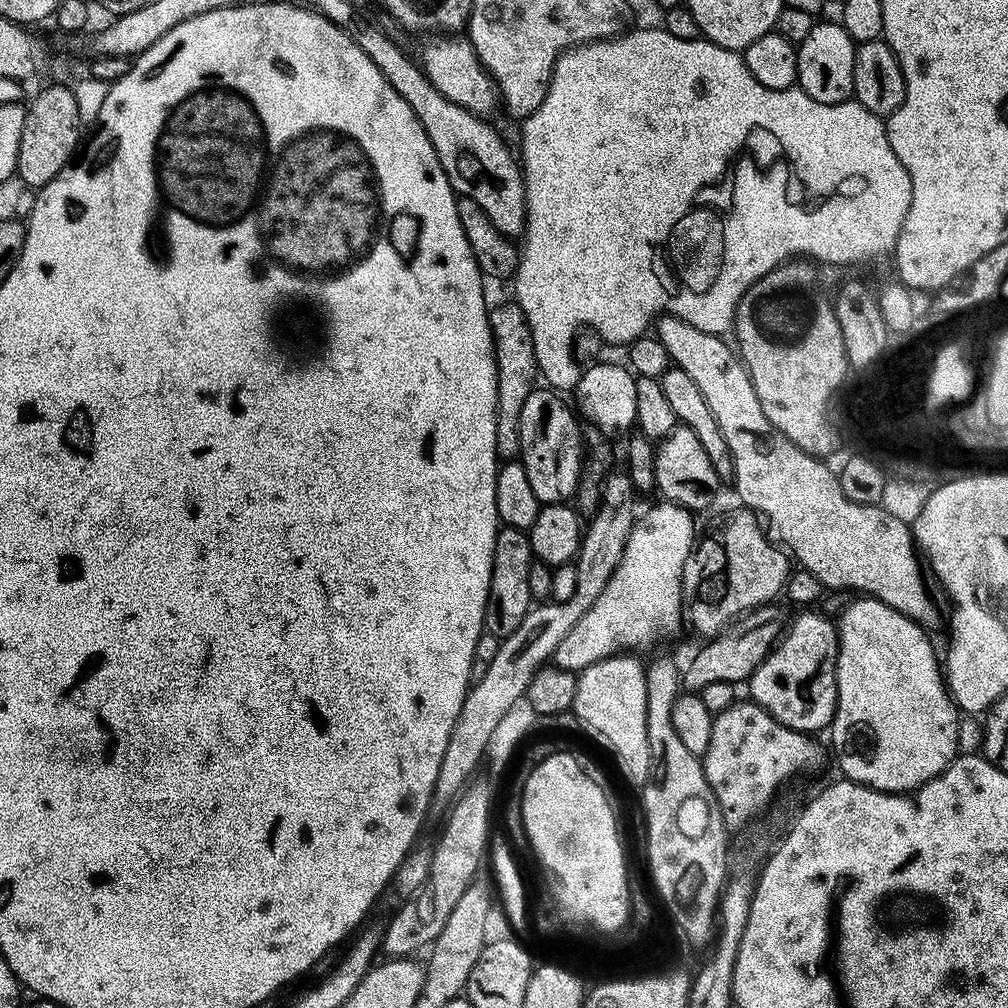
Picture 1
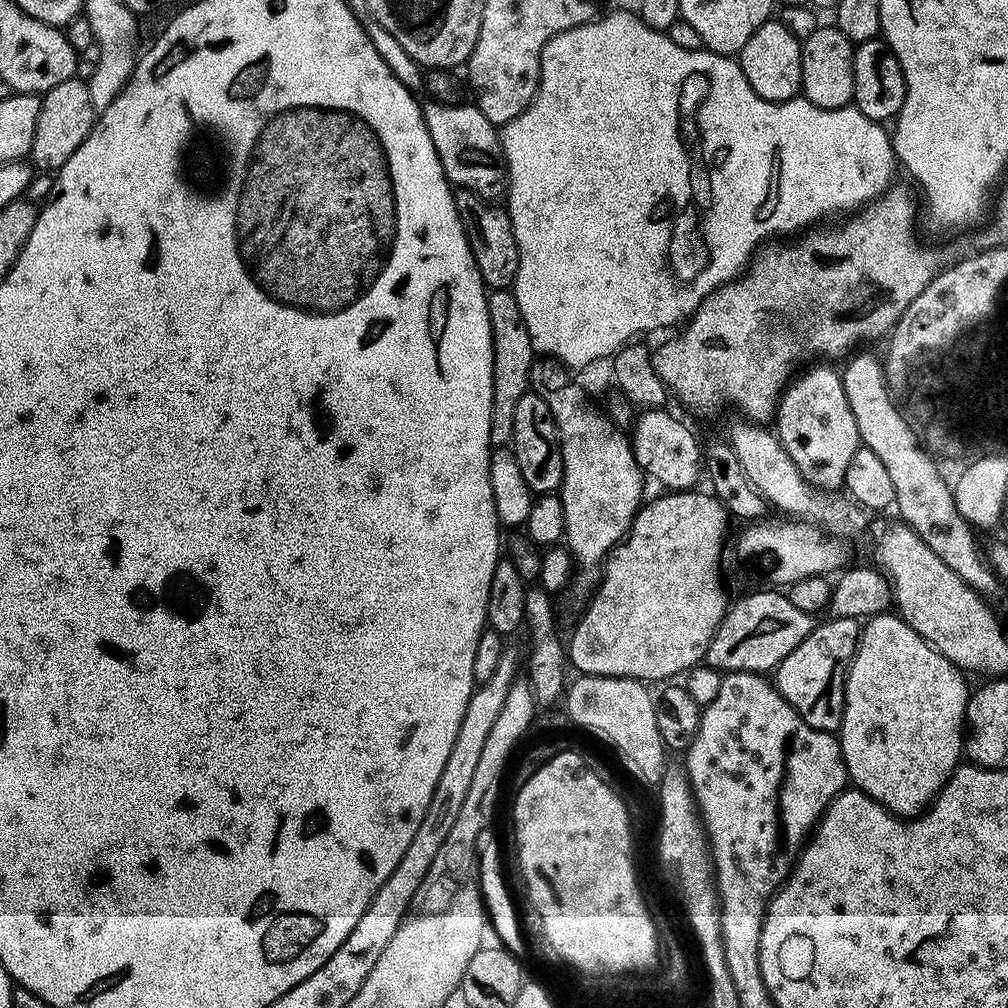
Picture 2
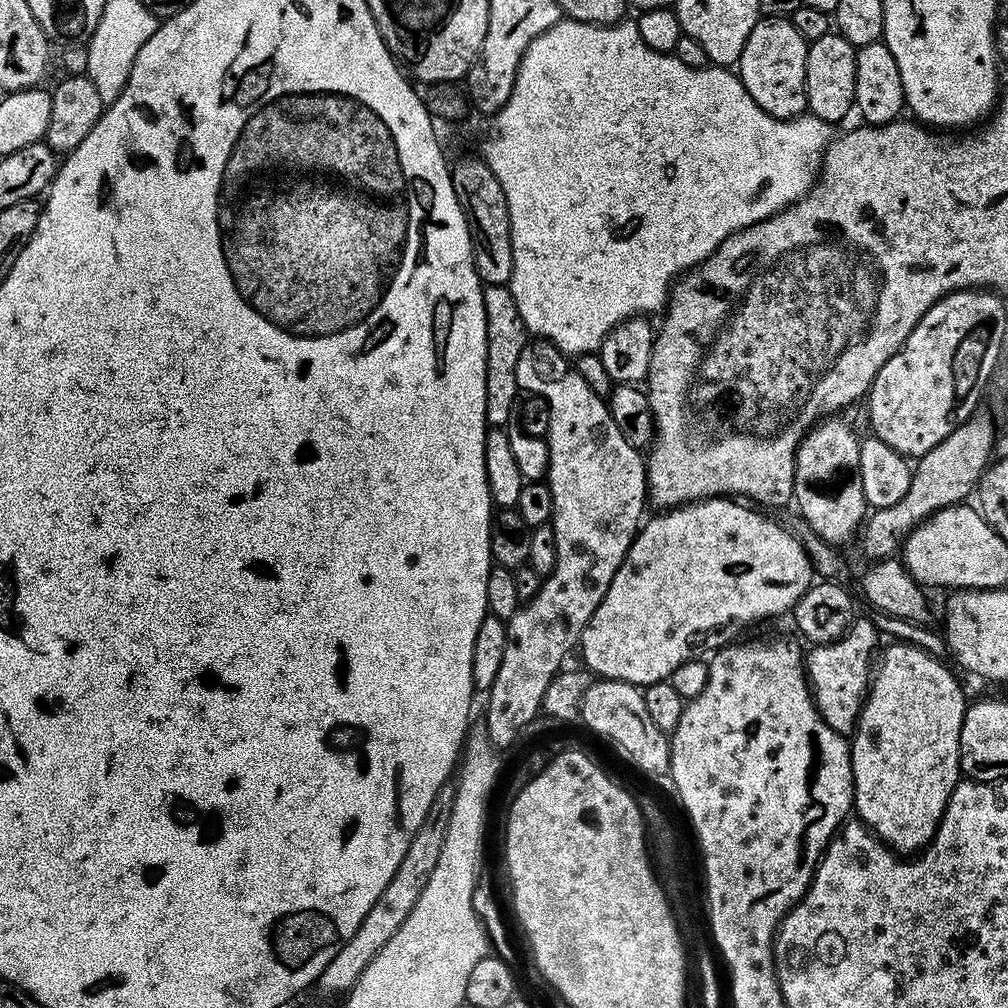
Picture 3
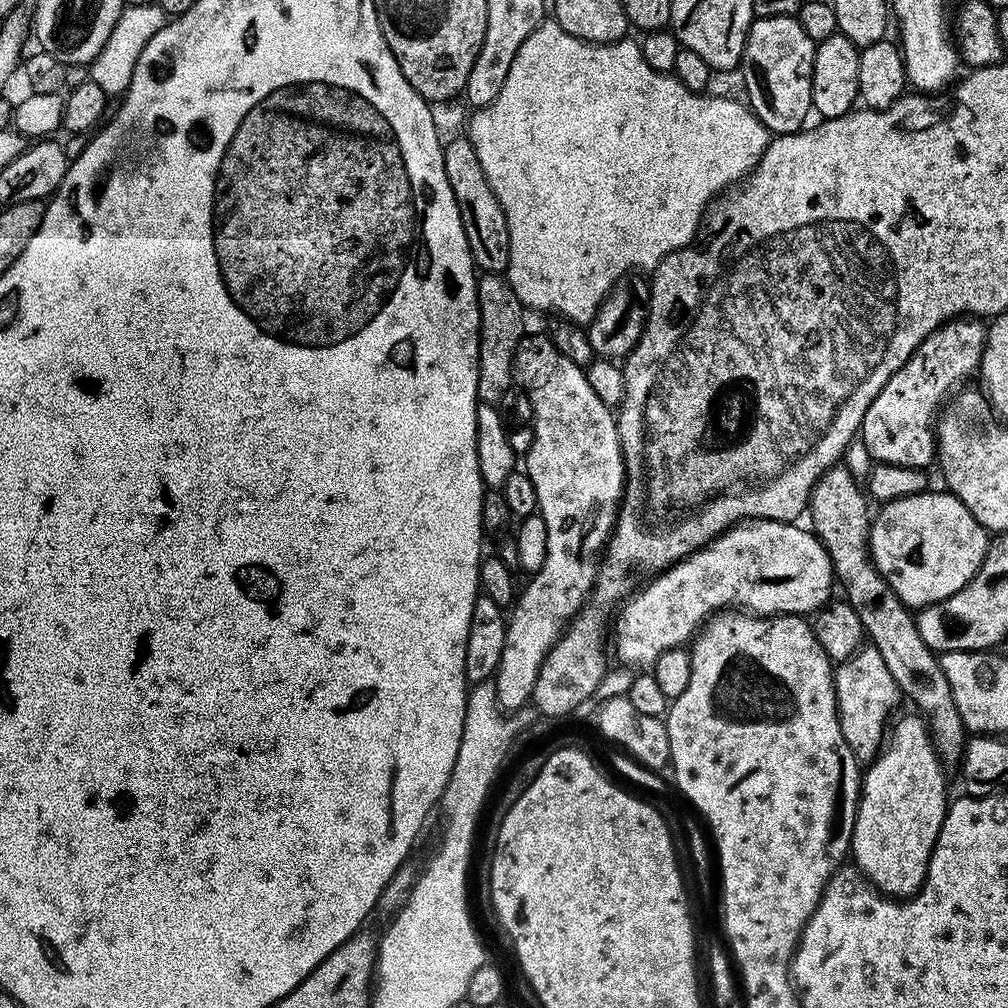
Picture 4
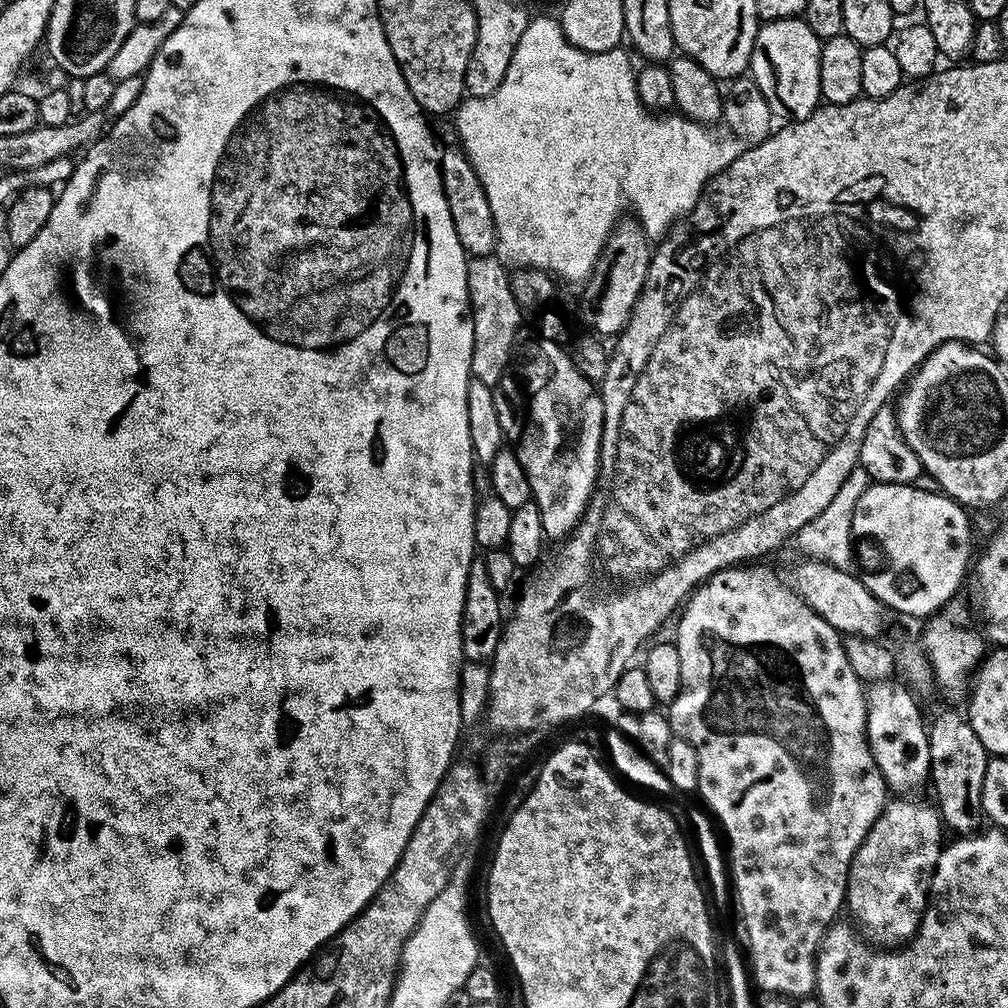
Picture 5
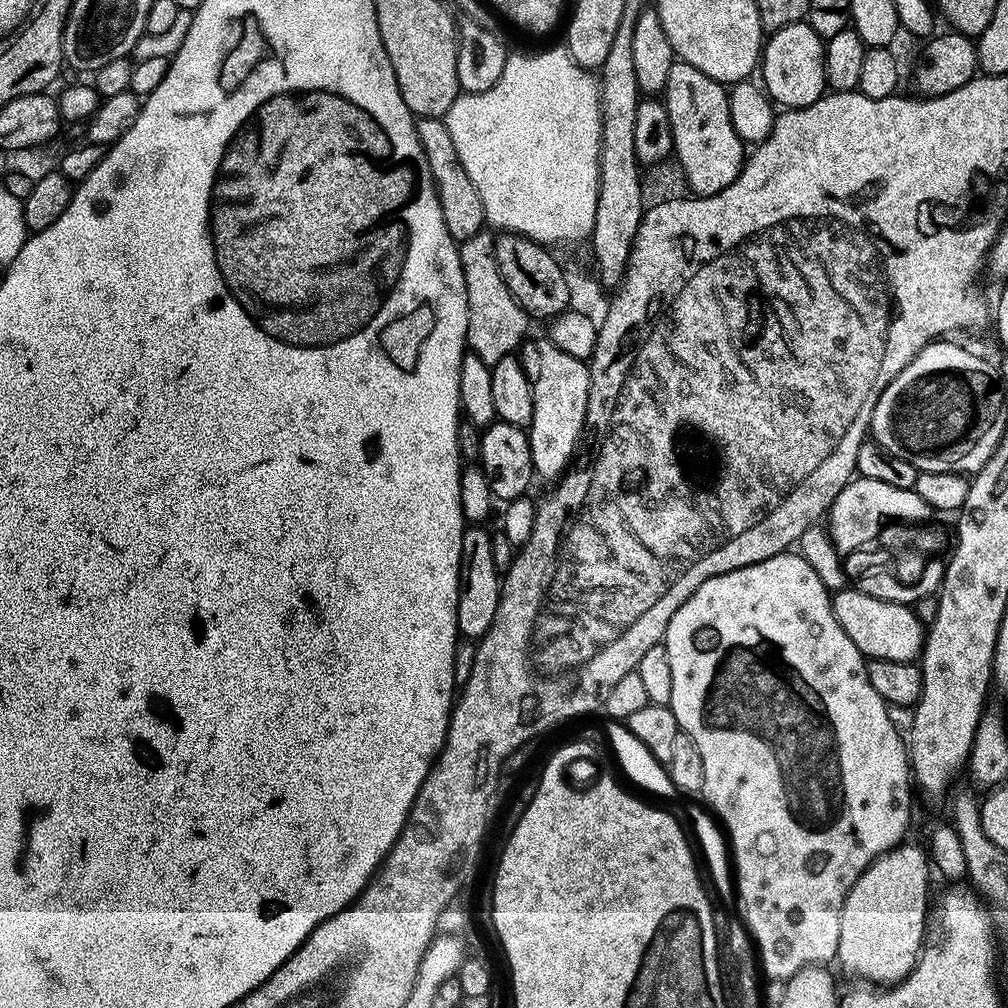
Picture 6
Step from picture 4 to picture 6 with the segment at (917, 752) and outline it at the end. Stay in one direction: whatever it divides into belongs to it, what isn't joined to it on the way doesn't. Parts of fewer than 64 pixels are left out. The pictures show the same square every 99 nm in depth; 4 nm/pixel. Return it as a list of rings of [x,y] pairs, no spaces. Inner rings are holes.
[[[901,842],[889,852],[883,852],[872,865],[862,873],[854,882],[854,886],[846,894],[846,902],[842,906],[842,930],[838,930],[838,950],[836,951],[836,960],[846,971],[860,982],[867,982],[872,986],[891,986],[897,984],[899,980],[904,980],[910,974],[912,967],[920,959],[920,950],[924,946],[924,937],[926,935],[926,925],[930,920],[930,904],[928,908],[928,868],[930,872],[930,856],[927,851],[924,852],[916,844]]]

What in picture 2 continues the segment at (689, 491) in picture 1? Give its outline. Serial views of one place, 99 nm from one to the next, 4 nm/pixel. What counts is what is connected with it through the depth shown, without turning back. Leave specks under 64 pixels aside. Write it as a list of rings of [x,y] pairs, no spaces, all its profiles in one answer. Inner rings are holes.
[[[650,408],[635,417],[630,431],[632,453],[640,471],[649,481],[657,480],[664,490],[686,492],[697,487],[702,480],[702,444],[676,416],[664,408]]]

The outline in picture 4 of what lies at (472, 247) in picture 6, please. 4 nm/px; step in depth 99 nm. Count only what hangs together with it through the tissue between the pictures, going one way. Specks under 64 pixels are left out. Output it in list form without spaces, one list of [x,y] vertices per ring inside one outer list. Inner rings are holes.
[[[500,274],[481,275],[476,286],[476,297],[480,311],[480,357],[476,398],[486,404],[499,405],[500,399],[514,388],[512,363],[518,350],[518,342],[526,334],[526,309],[518,294],[514,294],[514,290],[508,285],[507,279]]]

